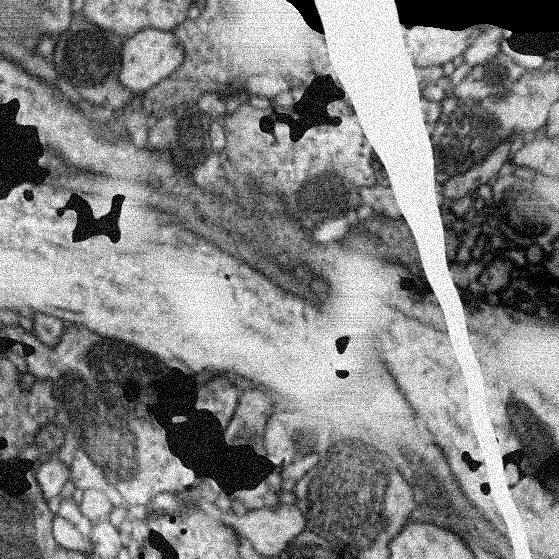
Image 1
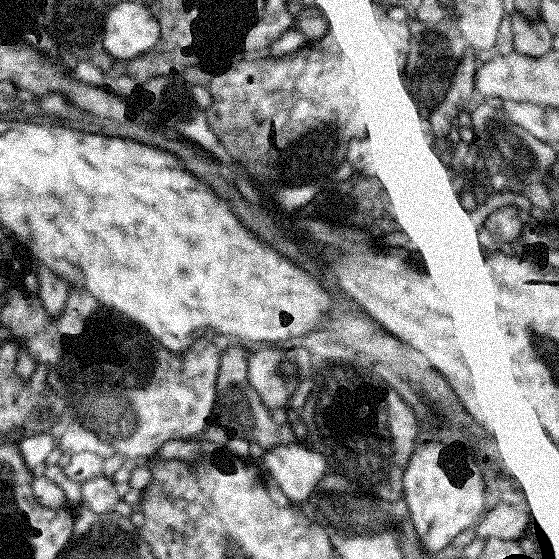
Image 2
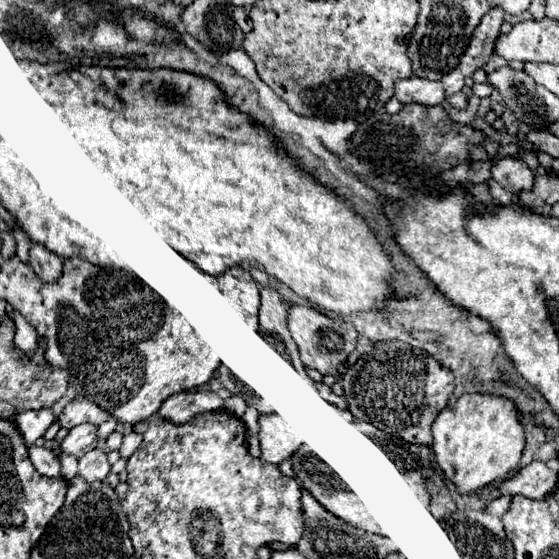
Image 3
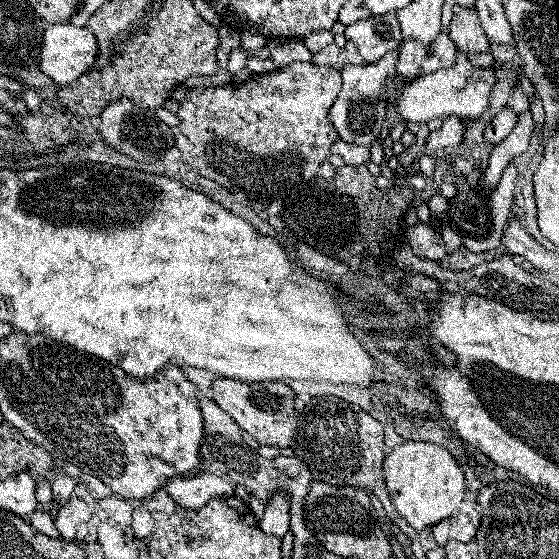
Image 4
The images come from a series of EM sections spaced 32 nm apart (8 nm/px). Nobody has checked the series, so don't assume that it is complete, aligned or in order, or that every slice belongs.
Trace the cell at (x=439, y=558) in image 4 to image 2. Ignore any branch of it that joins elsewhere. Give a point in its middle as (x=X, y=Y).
(x=475, y=550)

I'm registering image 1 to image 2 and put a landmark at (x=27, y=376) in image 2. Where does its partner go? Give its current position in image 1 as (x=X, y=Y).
(x=28, y=394)

